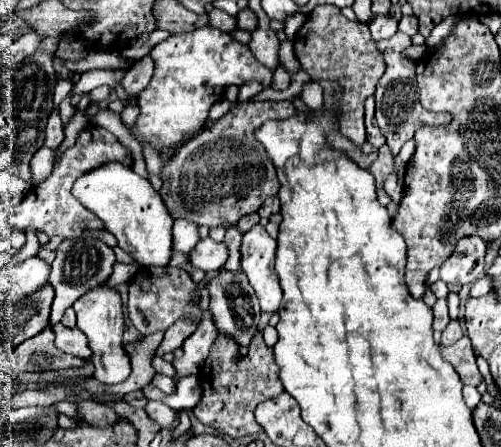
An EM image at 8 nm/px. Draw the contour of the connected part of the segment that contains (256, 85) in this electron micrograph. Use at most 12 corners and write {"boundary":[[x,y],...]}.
{"boundary":[[259,81],[243,83],[239,89],[239,103],[253,99],[263,91]]}

